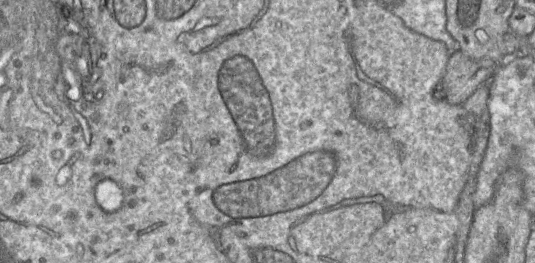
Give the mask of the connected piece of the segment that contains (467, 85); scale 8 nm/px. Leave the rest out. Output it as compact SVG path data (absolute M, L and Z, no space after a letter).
M457 50L449 56L434 95L451 105L462 105L480 86L491 81L498 67L490 59L475 60Z

